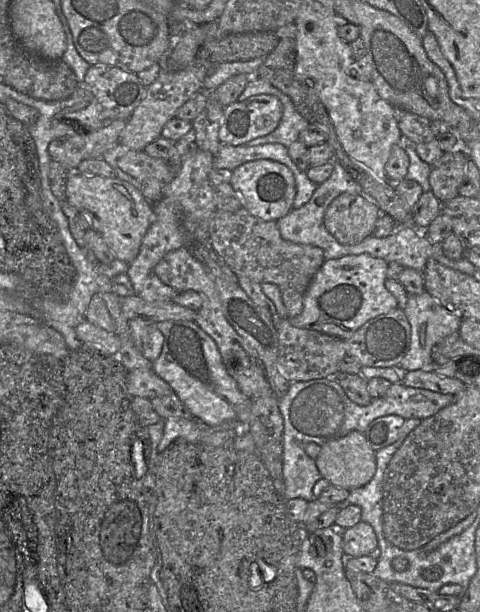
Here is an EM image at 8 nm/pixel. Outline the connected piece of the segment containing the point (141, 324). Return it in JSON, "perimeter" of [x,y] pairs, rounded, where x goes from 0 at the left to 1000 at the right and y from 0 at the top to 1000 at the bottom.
{"perimeter":[[[296,521],[267,525],[269,544],[283,569],[315,592],[331,583],[342,559],[342,549],[325,528]]]}

